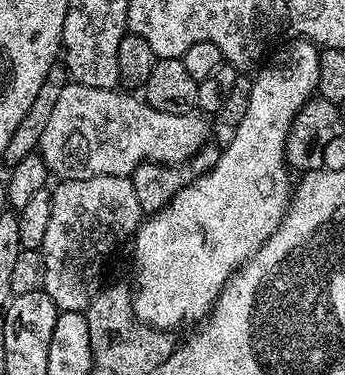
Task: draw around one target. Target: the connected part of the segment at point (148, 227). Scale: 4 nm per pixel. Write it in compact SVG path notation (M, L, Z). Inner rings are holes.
M310 40L295 41L299 42L289 43L284 50L276 49L275 59L254 71L249 108L245 108L245 116L234 127L239 138L222 147L214 166L203 172L207 174L200 173L195 181L186 183L157 216L148 217L135 231L134 308L142 323L164 332L175 332L186 322L202 323L230 278L263 247L269 236L273 236L279 220L286 216L291 204L293 178L291 182L292 175L285 165L285 140L291 121L319 88L320 47Z

